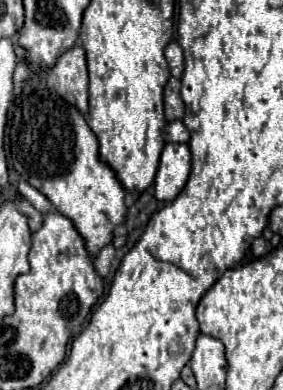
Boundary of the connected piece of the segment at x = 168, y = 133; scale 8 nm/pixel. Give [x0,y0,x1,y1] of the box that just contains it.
[164,121,190,143]

